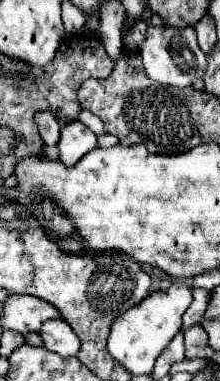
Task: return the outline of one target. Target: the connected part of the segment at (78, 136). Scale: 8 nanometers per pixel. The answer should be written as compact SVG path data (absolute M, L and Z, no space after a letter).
M80 121L68 123L62 127L62 133L60 133L60 143L58 143L60 159L66 165L74 165L96 145L98 145L98 137L84 123Z

